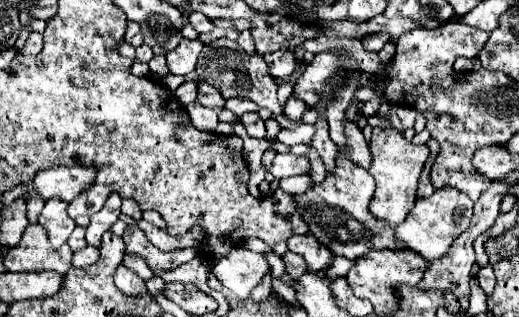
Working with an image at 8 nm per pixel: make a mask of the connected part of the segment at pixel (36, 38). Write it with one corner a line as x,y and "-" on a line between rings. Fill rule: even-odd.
31,34
29,38
27,38
27,42
25,42
25,46
23,46
23,54
39,54
41,52
41,48
43,48
43,34

